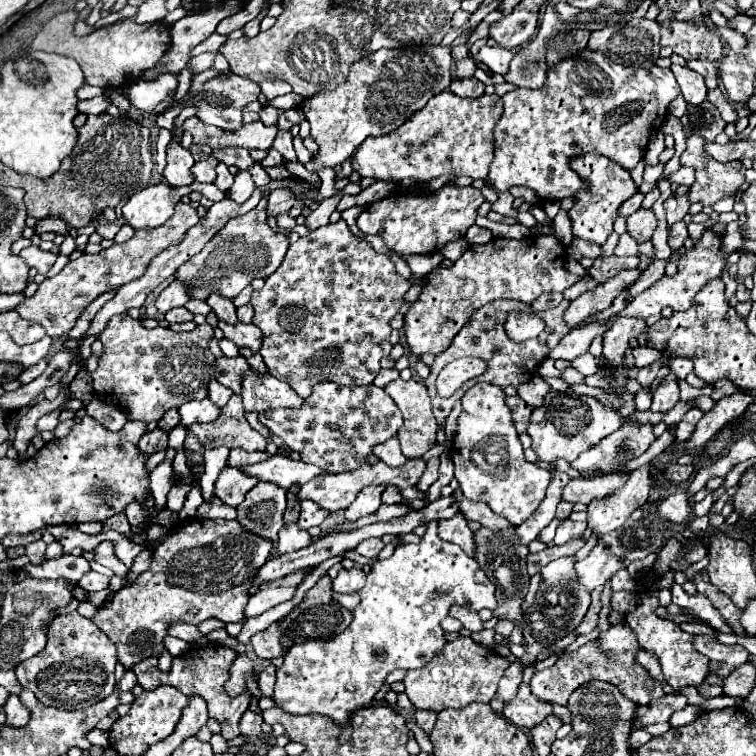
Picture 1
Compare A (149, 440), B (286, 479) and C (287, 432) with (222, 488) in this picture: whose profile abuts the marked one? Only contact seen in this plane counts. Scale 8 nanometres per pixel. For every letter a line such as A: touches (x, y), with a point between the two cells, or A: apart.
A: apart
B: touches (249, 475)
C: apart

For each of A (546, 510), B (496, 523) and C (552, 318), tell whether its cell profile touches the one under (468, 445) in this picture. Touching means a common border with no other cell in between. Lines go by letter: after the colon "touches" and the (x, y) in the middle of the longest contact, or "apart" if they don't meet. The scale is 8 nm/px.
A: touches (540, 502)
B: touches (487, 505)
C: touches (492, 384)

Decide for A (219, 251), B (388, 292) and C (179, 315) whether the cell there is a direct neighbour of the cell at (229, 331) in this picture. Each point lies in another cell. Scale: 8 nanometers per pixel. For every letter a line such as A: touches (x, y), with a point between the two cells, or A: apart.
A: apart
B: touches (261, 333)
C: apart

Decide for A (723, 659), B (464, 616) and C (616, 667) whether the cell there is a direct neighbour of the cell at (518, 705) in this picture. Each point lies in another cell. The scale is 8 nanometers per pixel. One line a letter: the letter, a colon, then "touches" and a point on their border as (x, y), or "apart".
A: apart
B: apart
C: touches (537, 696)

